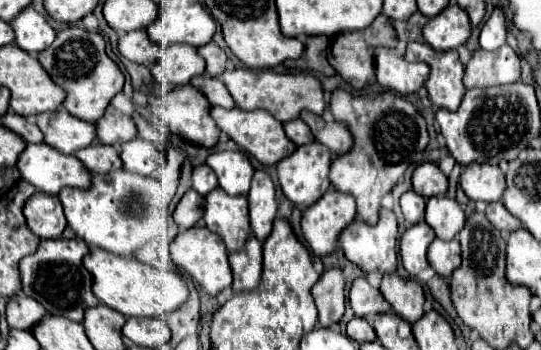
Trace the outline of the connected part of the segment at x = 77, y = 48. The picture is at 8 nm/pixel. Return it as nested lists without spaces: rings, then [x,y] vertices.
[[[77,26],[63,28],[57,34],[55,42],[39,54],[39,62],[47,70],[51,80],[67,92],[63,106],[73,116],[87,120],[91,124],[105,114],[105,108],[109,106],[111,98],[117,92],[121,92],[121,88],[123,88],[123,72],[107,56],[105,40],[99,34],[87,32],[87,30],[77,28]]]

